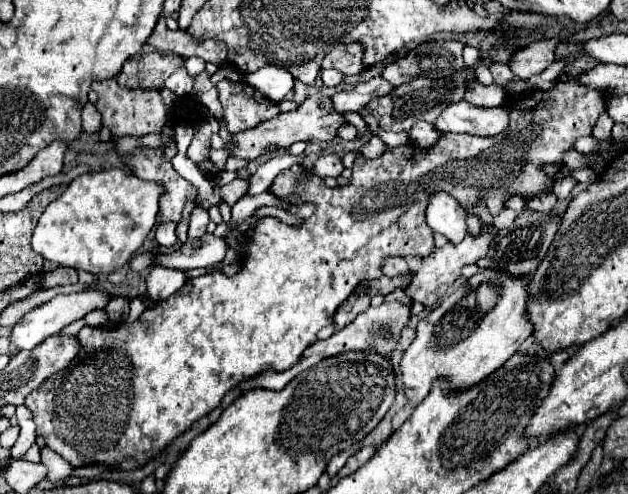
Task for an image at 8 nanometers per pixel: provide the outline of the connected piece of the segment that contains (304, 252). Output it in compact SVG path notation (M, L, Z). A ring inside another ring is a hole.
M579 56L571 66L565 68L561 80L547 92L541 92L541 90L535 90L527 96L521 96L521 98L515 98L515 100L509 100L507 102L507 108L509 108L509 128L503 130L501 134L497 136L491 136L491 138L483 138L483 136L469 136L469 134L441 134L439 142L429 148L427 152L415 144L405 144L405 146L399 146L399 148L391 148L387 150L381 158L375 158L375 160L369 160L365 156L357 156L355 158L355 164L353 164L353 176L351 176L351 184L349 186L339 186L339 188L327 188L323 180L311 176L307 180L301 180L301 176L305 176L305 168L303 166L293 166L285 172L281 172L273 186L271 186L271 192L275 196L295 196L295 198L301 198L303 202L313 202L317 204L317 210L311 218L305 220L303 226L295 228L295 226L287 226L275 218L263 218L255 232L253 232L253 240L249 240L249 254L243 258L243 266L241 266L241 272L237 272L235 276L227 276L223 272L211 272L211 274L203 274L199 278L191 278L191 284L193 284L193 290L189 294L175 294L175 296L169 296L161 306L157 308L149 308L145 310L139 320L131 326L127 324L119 324L115 330L97 330L97 328L91 328L91 326L85 326L81 332L79 332L79 340L83 344L83 350L77 354L77 358L73 358L73 362L63 368L61 372L57 372L55 376L47 378L37 390L33 390L27 400L25 400L25 406L33 412L33 420L37 424L37 436L43 436L45 438L45 444L59 456L63 456L71 466L105 466L105 468L113 468L113 466L119 466L125 458L133 458L139 462L139 466L147 464L151 458L155 458L161 450L165 450L177 436L181 436L193 422L197 422L199 418L211 414L223 400L223 396L235 388L237 384L241 384L243 380L249 380L249 378L255 378L257 374L261 372L267 372L267 370L275 370L275 372L283 372L287 368L291 368L299 356L303 354L303 350L313 344L317 338L315 334L323 328L323 326L329 326L333 322L333 314L337 310L337 306L355 290L355 286L361 282L361 280L373 280L373 278L379 278L383 276L381 272L381 262L389 256L429 256L431 250L435 248L433 246L433 232L431 228L427 228L427 222L425 222L425 206L427 206L427 198L429 194L433 192L449 192L451 196L455 196L461 204L465 206L473 206L475 202L483 202L487 204L489 212L491 214L497 214L503 210L503 202L513 196L513 194L521 194L521 196L527 196L527 198L539 198L541 194L545 192L551 192L553 188L553 180L539 170L539 164L545 164L545 162L561 162L561 156L565 150L571 150L573 148L573 142L581 136L591 136L591 130L599 118L601 112L605 112L605 92L601 90L591 90L587 86L581 86L575 76L579 76L581 72L597 66L599 62L589 58L589 56ZM527 172L537 172L537 178L529 178Z

